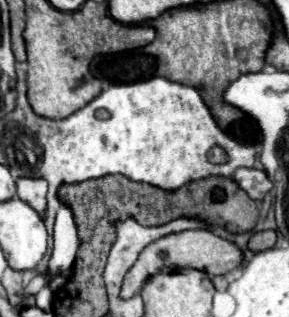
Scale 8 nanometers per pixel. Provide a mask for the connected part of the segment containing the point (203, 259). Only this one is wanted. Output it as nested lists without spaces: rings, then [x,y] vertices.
[[[190,229],[190,231],[180,231],[180,233],[172,233],[166,235],[154,243],[150,243],[138,257],[138,261],[130,267],[130,271],[124,277],[122,283],[122,291],[120,297],[122,299],[130,299],[134,297],[140,287],[144,285],[144,281],[148,277],[152,277],[154,273],[170,267],[192,267],[192,269],[200,269],[208,275],[224,275],[232,269],[236,269],[242,263],[242,251],[238,249],[238,245],[234,245],[232,241],[226,241],[222,237],[216,237],[212,231],[208,229]]]

